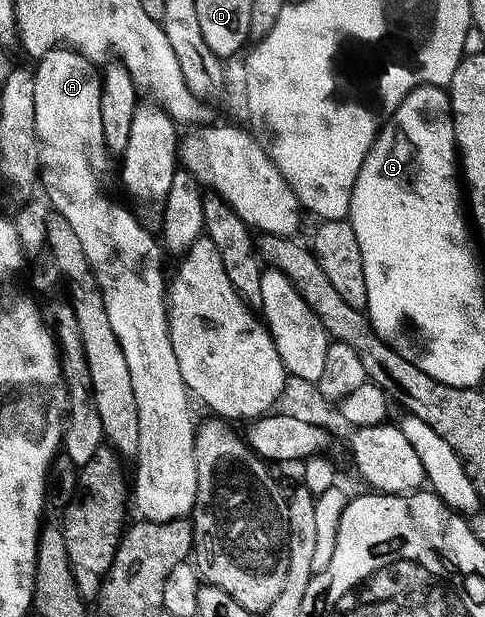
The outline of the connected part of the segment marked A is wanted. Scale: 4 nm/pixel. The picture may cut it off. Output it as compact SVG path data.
M58 46L47 50L36 61L37 68L32 69L34 78L34 104L35 104L35 134L38 138L38 158L40 160L39 184L45 187L45 196L49 199L49 204L53 207L52 211L61 216L75 230L79 237L79 242L83 250L87 253L87 262L91 262L91 270L99 282L99 290L103 294L103 304L107 306L107 318L111 321L111 330L115 330L115 338L119 338L119 346L123 350L123 358L127 361L127 370L131 373L131 386L135 389L135 406L139 410L139 450L135 457L137 463L137 473L131 476L131 500L137 503L140 519L154 520L155 522L167 522L168 520L180 520L188 517L192 513L196 502L196 470L195 470L195 446L193 445L193 435L195 429L195 419L189 413L190 393L187 391L183 382L183 374L179 374L179 362L175 362L175 354L171 350L171 334L169 333L169 305L167 303L167 272L161 269L162 245L152 236L150 229L134 216L133 209L129 206L120 204L113 197L113 184L115 180L115 164L113 166L111 153L107 142L103 142L103 122L99 115L99 94L101 93L101 78L94 61L88 60L86 56L81 56L73 48Z

